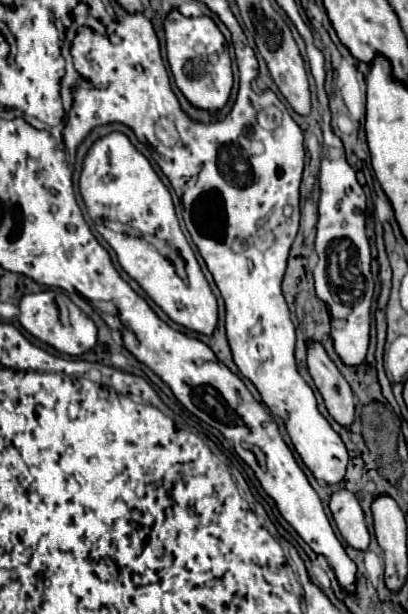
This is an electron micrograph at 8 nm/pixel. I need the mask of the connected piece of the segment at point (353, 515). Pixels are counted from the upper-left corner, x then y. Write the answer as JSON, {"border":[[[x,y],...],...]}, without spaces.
{"border":[[[339,490],[331,496],[329,504],[333,518],[337,522],[337,528],[343,536],[343,540],[353,546],[355,550],[367,550],[371,536],[367,530],[365,514],[359,506],[359,500],[349,490]]]}

